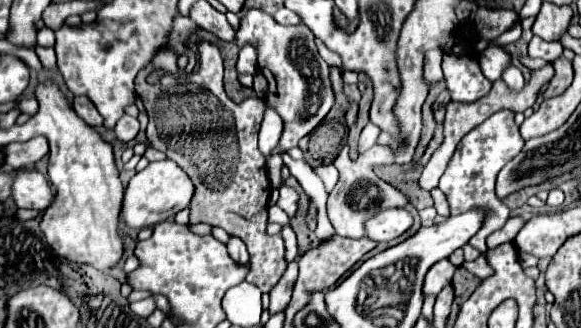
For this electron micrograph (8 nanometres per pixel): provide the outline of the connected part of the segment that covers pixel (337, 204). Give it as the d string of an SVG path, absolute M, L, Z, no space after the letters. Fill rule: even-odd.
M375 145L369 151L361 153L355 161L349 159L347 147L343 147L339 151L339 155L335 157L335 167L339 171L339 181L337 181L335 189L329 193L327 213L329 213L329 221L335 227L337 235L351 237L351 239L361 239L361 237L365 237L365 231L363 231L365 219L369 219L371 215L375 215L383 207L405 207L407 205L407 197L403 197L395 187L391 187L389 183L381 181L375 175L373 169L375 169L375 165L381 165L381 163L393 163L393 153L387 145Z

